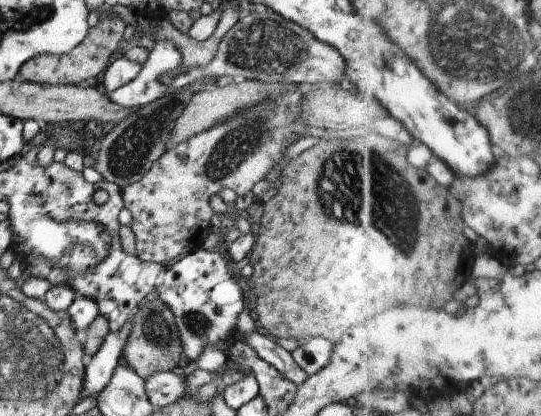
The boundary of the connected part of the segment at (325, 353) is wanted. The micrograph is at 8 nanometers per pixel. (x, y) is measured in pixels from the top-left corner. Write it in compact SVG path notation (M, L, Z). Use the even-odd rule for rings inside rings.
M319 336L301 343L292 351L292 356L297 365L312 376L331 361L333 348L334 344Z

